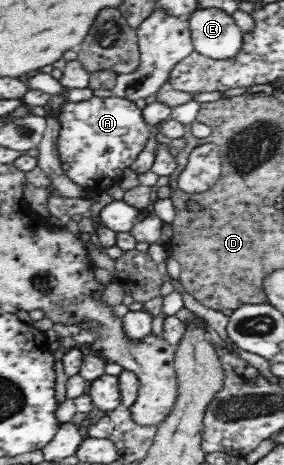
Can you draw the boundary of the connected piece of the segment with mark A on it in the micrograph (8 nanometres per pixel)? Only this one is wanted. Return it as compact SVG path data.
M91 95L79 102L62 102L54 118L60 124L57 152L69 178L86 188L92 195L109 193L117 187L121 171L129 168L144 148L153 129L147 127L142 111L126 98Z

